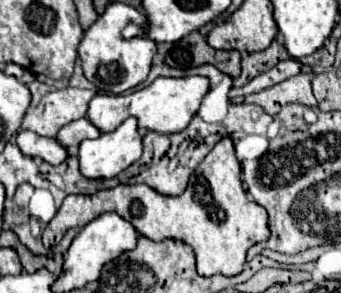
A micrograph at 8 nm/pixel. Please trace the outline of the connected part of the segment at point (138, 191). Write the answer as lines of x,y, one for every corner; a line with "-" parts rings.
228,137
218,141
196,167
180,197
160,195
144,183
118,185
94,195
68,195
42,235
44,247
50,249
66,235
68,229
80,229
102,213
118,213
130,221
140,235
152,241
180,239
188,243
196,253
196,265
202,277
240,275
246,263
246,251
258,241
266,241
270,237
268,213
264,207
246,197
240,181
240,161
234,155
234,143

